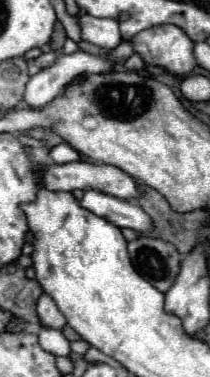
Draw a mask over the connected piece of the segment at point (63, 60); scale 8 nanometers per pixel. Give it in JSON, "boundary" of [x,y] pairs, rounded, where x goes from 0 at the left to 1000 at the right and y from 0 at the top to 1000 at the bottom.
{"boundary":[[[362,133],[352,143],[276,143],[248,175],[162,196],[114,244],[114,265],[143,286],[200,286],[248,271],[295,239],[390,196],[476,196],[524,191],[543,170],[476,149],[438,149],[419,138]]]}

